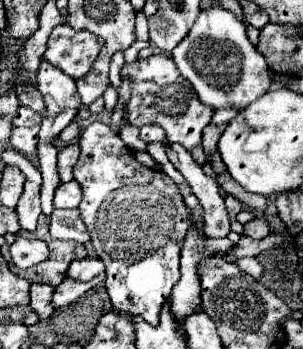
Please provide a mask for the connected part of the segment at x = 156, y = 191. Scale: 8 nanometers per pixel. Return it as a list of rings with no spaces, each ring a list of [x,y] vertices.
[[[97,121],[85,127],[79,147],[81,155],[73,169],[83,191],[79,211],[91,235],[91,247],[105,263],[113,309],[141,315],[157,325],[161,305],[179,279],[179,253],[189,231],[189,209],[177,185],[163,171],[143,167],[109,125]]]

